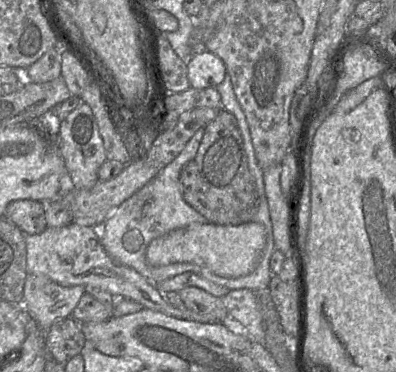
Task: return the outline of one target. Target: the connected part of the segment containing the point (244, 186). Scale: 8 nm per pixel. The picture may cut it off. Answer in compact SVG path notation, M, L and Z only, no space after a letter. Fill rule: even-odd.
M228 73L216 89L221 96L222 109L217 117L204 128L204 134L194 159L181 170L181 193L184 200L203 215L209 223L217 225L260 223L266 231L266 245L259 263L246 278L234 280L234 278L220 277L207 267L202 267L202 271L194 274L229 290L264 291L271 280L269 261L275 246L263 170L257 163L247 119L237 100Z

